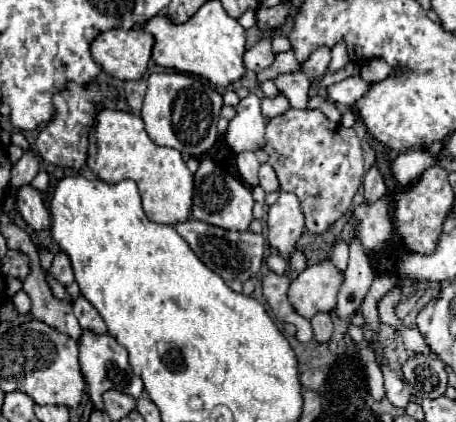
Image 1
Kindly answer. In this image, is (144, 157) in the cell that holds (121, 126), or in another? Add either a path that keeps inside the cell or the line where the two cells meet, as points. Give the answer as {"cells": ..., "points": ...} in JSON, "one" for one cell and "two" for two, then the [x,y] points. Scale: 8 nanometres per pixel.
{"cells":"one","points":[[135,157]]}

